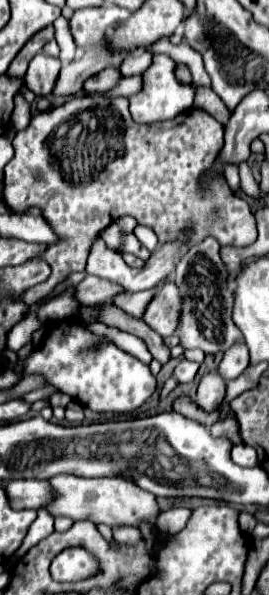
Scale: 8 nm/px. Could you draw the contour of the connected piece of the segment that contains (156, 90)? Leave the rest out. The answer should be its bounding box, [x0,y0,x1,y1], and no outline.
[129,54,195,124]

